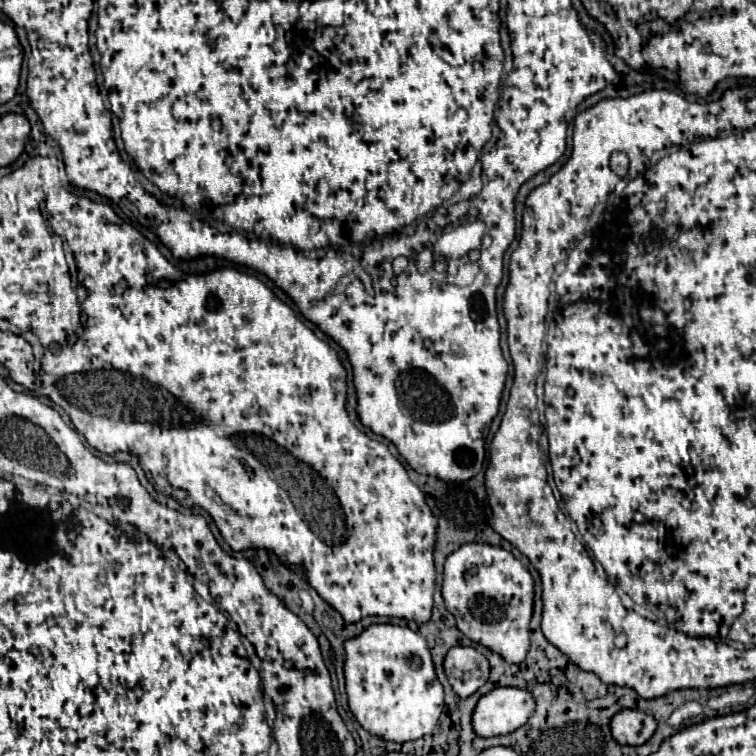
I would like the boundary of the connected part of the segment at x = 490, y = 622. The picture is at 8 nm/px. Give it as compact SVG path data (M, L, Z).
M463 544L445 560L443 598L457 628L473 642L501 654L507 662L523 662L529 650L529 620L535 582L529 570L509 550L489 544Z

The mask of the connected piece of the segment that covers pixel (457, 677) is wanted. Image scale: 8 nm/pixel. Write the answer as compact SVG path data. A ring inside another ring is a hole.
M455 646L445 656L445 674L457 696L467 698L489 680L487 658L469 646Z

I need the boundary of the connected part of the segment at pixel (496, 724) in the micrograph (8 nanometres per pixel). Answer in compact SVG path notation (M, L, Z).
M495 688L481 696L473 712L473 730L479 736L509 734L527 724L535 712L535 698L521 688Z

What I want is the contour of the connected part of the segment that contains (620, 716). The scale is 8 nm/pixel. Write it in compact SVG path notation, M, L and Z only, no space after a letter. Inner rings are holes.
M621 710L611 718L611 732L619 744L641 746L657 730L657 720L641 710Z

